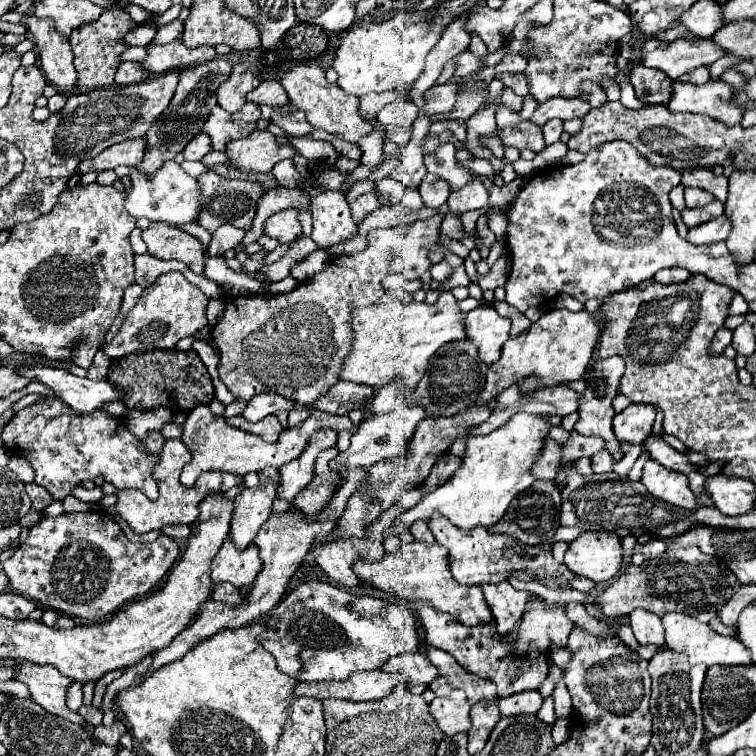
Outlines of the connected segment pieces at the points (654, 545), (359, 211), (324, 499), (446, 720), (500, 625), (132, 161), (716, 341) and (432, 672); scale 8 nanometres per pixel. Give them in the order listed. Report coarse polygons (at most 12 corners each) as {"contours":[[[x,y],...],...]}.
{"contours":[[[659,538],[649,540],[633,556],[633,564],[657,558],[667,550]],[[375,192],[361,194],[351,202],[351,214],[361,224],[367,214],[377,210]],[[335,448],[321,452],[311,484],[293,500],[307,516],[325,508],[337,474]],[[465,692],[435,698],[429,712],[445,736],[471,726]],[[507,580],[481,586],[507,636],[523,616],[523,606],[539,596],[515,590]],[[145,140],[115,144],[95,158],[83,160],[77,174],[137,166]],[[721,328],[711,346],[709,354],[719,356],[731,344],[731,330]],[[421,654],[389,658],[381,670],[399,672],[411,684],[429,686],[439,676]]]}

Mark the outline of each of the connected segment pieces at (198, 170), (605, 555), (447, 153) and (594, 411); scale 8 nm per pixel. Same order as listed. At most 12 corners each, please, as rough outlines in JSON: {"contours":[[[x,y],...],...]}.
{"contours":[[[187,162],[181,164],[185,172],[195,178],[205,174],[209,166],[203,162]],[[583,532],[565,564],[577,576],[609,582],[623,562],[615,532]],[[443,144],[423,156],[427,172],[445,178],[451,190],[467,184],[467,168],[455,162],[455,148]],[[595,358],[585,374],[577,432],[597,434],[615,462],[623,458],[613,436],[611,400],[625,362]]]}

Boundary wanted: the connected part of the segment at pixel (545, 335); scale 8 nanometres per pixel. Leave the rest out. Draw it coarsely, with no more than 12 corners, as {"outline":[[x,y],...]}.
{"outline":[[551,310],[503,346],[477,404],[537,376],[581,380],[599,340],[589,312]]}

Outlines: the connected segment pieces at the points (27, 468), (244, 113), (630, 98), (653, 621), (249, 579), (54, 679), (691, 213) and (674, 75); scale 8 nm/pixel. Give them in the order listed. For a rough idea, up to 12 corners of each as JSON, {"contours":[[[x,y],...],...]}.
{"contours":[[[25,458],[7,464],[23,482],[33,482],[33,468]],[[247,102],[235,114],[215,106],[203,124],[211,148],[249,136],[261,118]],[[619,74],[621,104],[629,110],[645,108],[637,100],[627,74]],[[653,612],[631,614],[639,644],[663,646],[663,624]],[[227,538],[211,564],[213,584],[241,590],[261,572],[255,544],[239,552]],[[19,664],[17,680],[53,716],[87,726],[67,708],[73,684],[53,666]],[[713,200],[703,208],[685,208],[685,226],[695,228],[723,214],[723,202]],[[681,36],[641,64],[671,80],[697,66],[711,66],[725,50],[713,40]]]}

